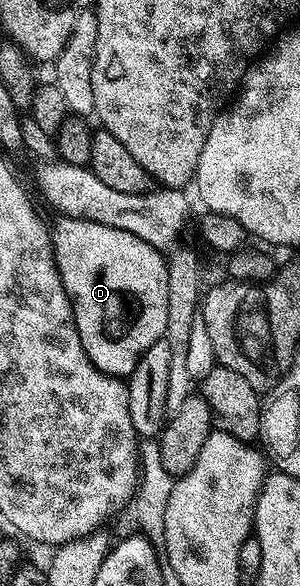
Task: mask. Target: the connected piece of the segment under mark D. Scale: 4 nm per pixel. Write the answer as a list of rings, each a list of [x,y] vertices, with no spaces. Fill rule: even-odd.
[[[59,217],[56,220],[55,227],[53,223],[49,231],[51,248],[55,254],[55,268],[59,271],[59,277],[63,282],[65,293],[71,298],[71,315],[75,319],[75,328],[81,339],[81,345],[85,349],[89,361],[101,373],[112,377],[130,377],[137,365],[139,356],[145,354],[158,339],[164,338],[166,333],[166,318],[169,308],[168,260],[165,258],[164,252],[157,250],[156,247],[149,245],[145,241],[141,241],[141,237],[137,237],[133,233],[125,233],[125,229],[113,229],[109,225],[101,225],[84,219]]]

